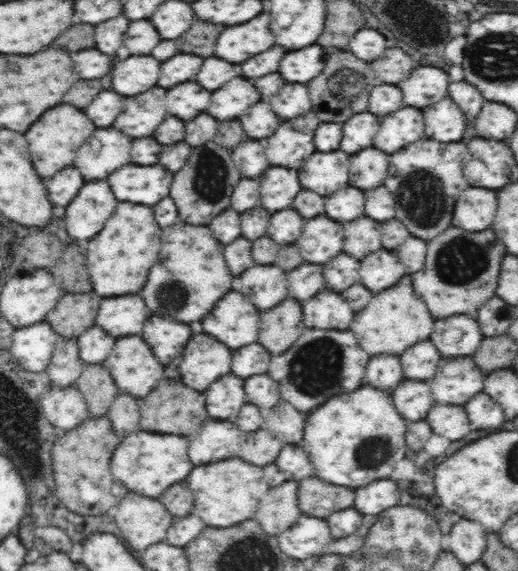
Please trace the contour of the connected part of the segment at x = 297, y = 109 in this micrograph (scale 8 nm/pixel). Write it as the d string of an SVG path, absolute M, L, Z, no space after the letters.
M284 84L284 88L268 98L268 104L282 120L290 120L312 111L306 84Z

